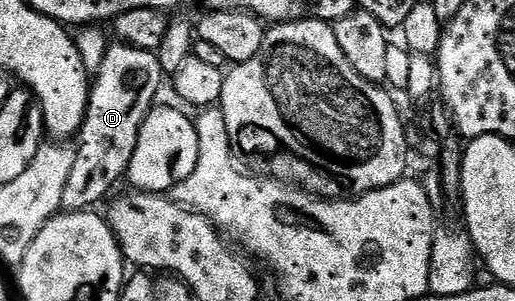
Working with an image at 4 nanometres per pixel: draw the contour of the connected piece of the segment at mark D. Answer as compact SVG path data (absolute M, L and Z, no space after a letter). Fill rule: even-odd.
M115 42L108 47L103 65L97 69L99 78L93 82L91 97L87 103L87 117L83 119L81 137L83 142L79 145L75 155L73 174L69 174L69 182L63 195L63 208L68 212L82 212L94 209L115 188L115 183L126 177L127 168L134 160L134 154L139 142L139 132L151 109L156 107L159 96L159 87L163 84L165 73L163 61L155 52L146 52L135 48L131 44Z

